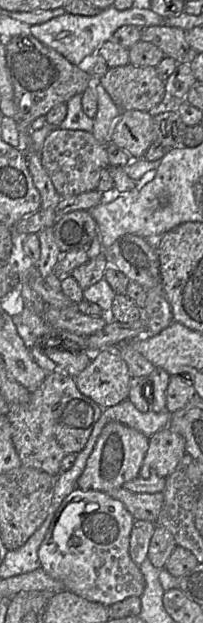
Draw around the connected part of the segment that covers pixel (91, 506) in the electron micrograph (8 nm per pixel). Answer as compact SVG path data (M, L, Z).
M76 488L53 514L38 549L41 568L61 581L65 590L106 607L128 597L141 597L144 577L129 554L134 521L124 504L106 492Z

